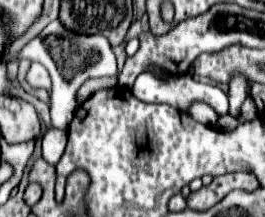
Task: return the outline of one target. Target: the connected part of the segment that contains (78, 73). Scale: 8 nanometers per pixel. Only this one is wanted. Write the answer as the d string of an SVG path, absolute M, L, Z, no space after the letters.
M59 20L49 22L49 26L45 26L45 30L41 30L41 34L37 34L33 40L29 40L29 44L23 46L23 50L19 50L17 60L23 60L23 58L41 62L47 68L51 82L53 82L51 123L52 127L62 130L66 130L73 119L73 112L77 108L75 94L85 80L95 78L95 76L117 76L119 74L115 54L103 36L77 36L77 34L65 30L59 24Z

